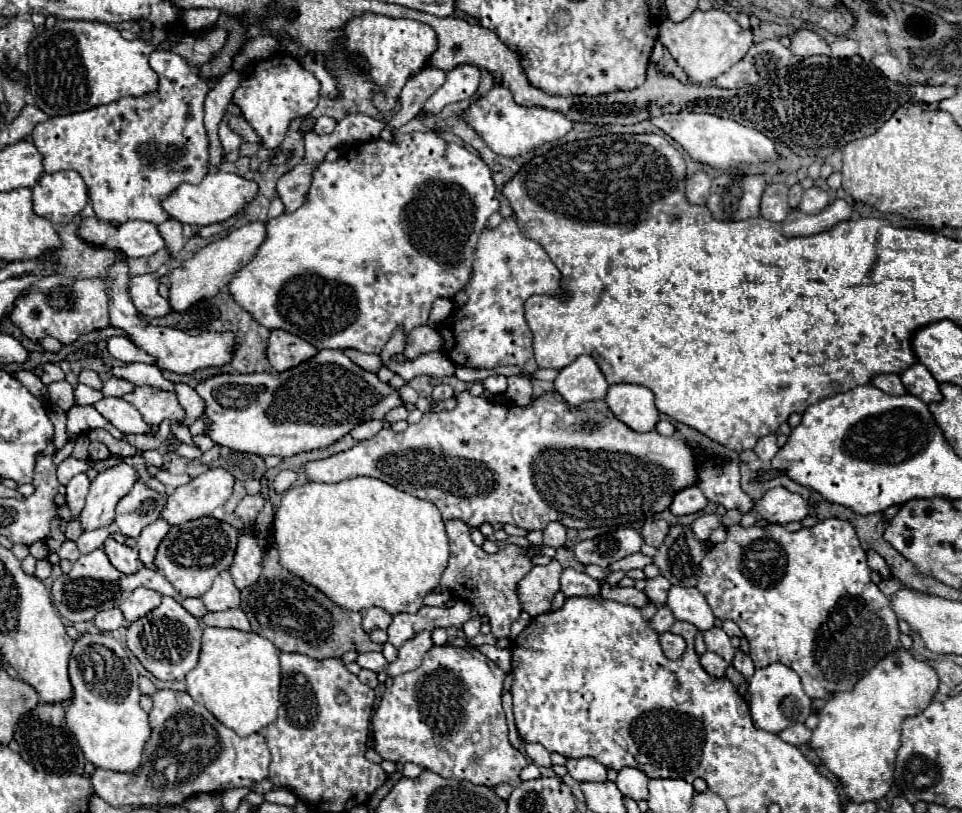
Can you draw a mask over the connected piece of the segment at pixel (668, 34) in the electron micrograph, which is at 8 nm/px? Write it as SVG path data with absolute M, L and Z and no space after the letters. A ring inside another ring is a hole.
M695 10L683 22L663 20L659 30L659 42L671 52L675 62L685 70L691 82L711 84L717 76L727 72L737 60L745 56L745 52L753 46L753 32L749 30L749 16L739 14L737 22L723 10Z

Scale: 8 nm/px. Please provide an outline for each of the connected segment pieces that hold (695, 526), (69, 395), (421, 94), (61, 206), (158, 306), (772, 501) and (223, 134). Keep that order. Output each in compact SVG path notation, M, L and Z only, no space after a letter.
M701 514L693 524L691 524L691 530L693 530L693 536L697 536L697 540L701 542L707 542L711 532L719 526L719 516L717 514Z
M59 380L47 386L47 392L51 396L51 402L57 404L61 410L69 410L75 404L73 398L73 386L67 380Z
M426 66L417 76L409 78L400 94L401 112L391 118L391 128L401 128L411 118L415 118L423 102L445 82L446 74L442 70Z
M73 170L43 174L33 188L33 210L51 224L73 222L87 202L87 184L83 182L81 174Z
M143 274L143 276L133 276L131 278L131 300L135 304L135 308L139 310L139 314L149 316L149 318L159 318L159 316L167 316L171 312L169 302L157 292L159 282L151 276L151 274Z
M773 488L769 490L755 508L741 518L741 526L749 528L757 520L765 518L775 524L787 524L795 520L803 520L807 516L807 504L799 494L789 492L787 488Z
M221 122L221 126L219 126L219 140L223 146L223 154L239 150L239 146L241 146L241 138L233 130L229 130L225 122Z

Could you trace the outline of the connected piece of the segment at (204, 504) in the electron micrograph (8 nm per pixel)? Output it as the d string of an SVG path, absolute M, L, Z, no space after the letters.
M209 468L185 486L179 486L169 498L161 516L173 526L201 516L209 516L233 494L235 476L225 468Z

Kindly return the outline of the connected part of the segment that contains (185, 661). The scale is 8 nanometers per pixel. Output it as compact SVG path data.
M163 596L163 602L155 610L127 628L127 646L155 678L183 680L187 672L191 672L199 662L201 634L201 622L193 614L189 614L177 600Z

